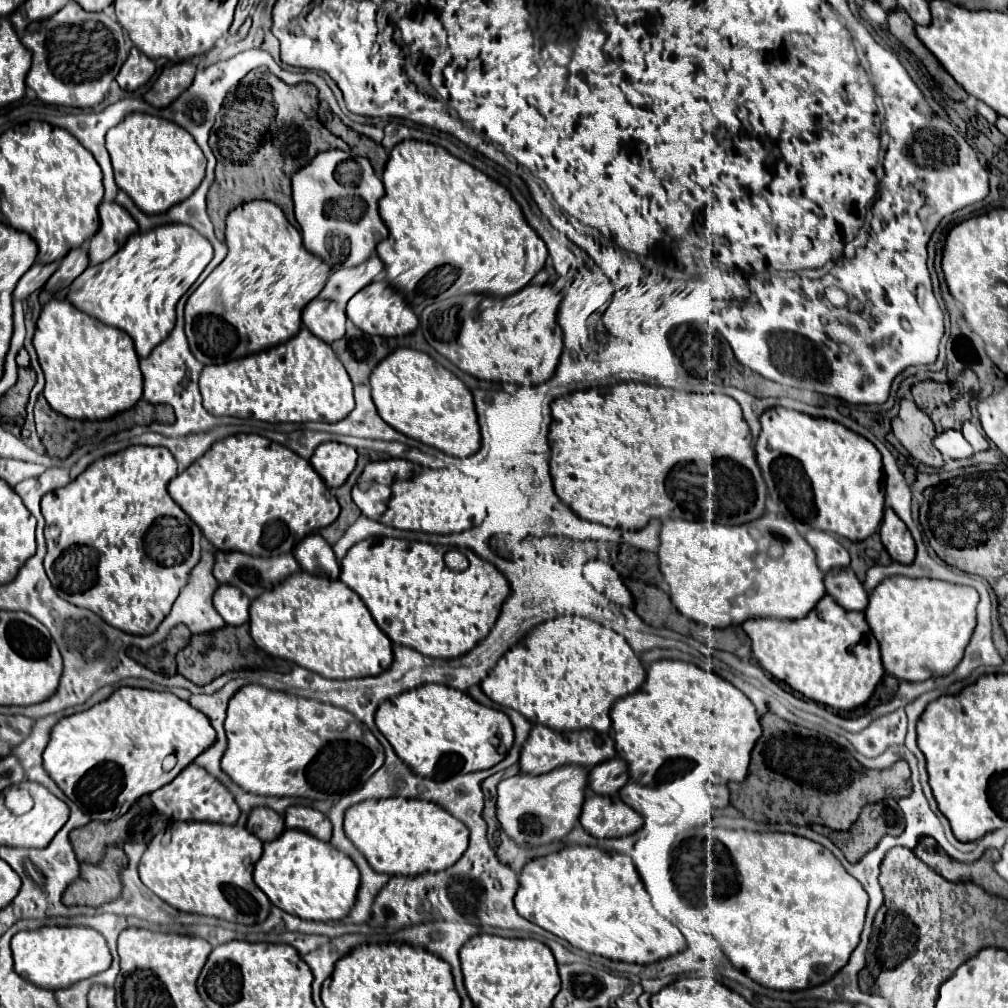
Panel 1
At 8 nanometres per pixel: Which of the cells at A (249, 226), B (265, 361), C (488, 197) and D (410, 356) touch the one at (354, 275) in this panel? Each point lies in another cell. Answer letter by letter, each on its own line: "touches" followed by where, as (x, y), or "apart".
A: touches (324, 284)
B: apart
C: touches (380, 259)
D: apart

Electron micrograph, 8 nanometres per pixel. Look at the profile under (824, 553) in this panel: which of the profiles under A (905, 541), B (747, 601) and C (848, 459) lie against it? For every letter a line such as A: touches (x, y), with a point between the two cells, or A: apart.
A: apart
B: touches (820, 570)
C: touches (826, 531)

